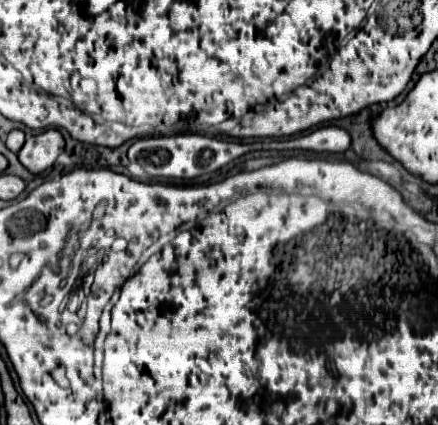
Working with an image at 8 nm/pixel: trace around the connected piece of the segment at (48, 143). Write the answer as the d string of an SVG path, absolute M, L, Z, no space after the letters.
M46 129L40 135L26 139L24 147L18 153L18 159L30 173L42 173L56 163L62 151L64 151L62 133L58 129Z

